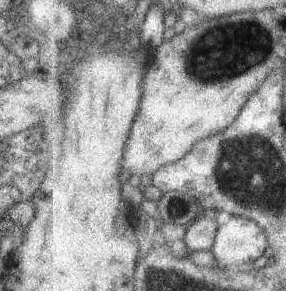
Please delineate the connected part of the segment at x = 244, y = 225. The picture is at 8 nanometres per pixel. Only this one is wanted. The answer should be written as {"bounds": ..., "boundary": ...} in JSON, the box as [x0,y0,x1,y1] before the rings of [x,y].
{"bounds":[212,215,269,271],"boundary":[[[234,215],[220,228],[212,251],[217,255],[221,267],[230,271],[235,268],[244,270],[248,264],[265,256],[269,246],[268,232],[261,224]]]}

